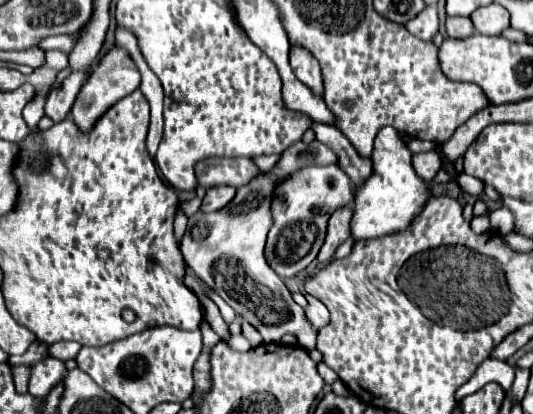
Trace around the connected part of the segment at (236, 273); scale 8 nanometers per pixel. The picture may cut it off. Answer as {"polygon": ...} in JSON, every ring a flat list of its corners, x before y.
{"polygon":[[296,142,288,146,276,168,272,168,266,176,258,176,250,184,242,186,232,202,222,210,208,214,196,212,188,220,188,230,182,240,182,256,186,264,202,282,218,292,238,316,248,320,268,344,280,342,284,334,296,336,298,344,306,350,312,350,316,344,316,330,308,322,304,308,292,300,290,290,264,258,264,242,272,226,270,200,274,186,290,172,296,172,308,164,332,164,336,160,338,156,334,156,334,152,320,142]]}

